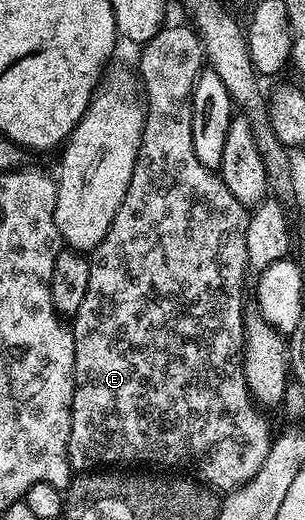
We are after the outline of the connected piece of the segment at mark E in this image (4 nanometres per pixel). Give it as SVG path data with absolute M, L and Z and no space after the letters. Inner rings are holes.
M164 25L158 33L142 44L139 55L139 67L137 66L137 74L141 80L141 89L145 94L145 106L147 108L147 116L143 122L143 136L141 137L141 145L137 153L137 161L133 165L133 177L129 181L129 189L125 193L125 201L121 201L121 209L117 209L117 217L113 217L113 225L109 225L109 233L105 233L105 237L97 244L95 250L90 252L89 258L89 286L85 293L85 298L81 300L81 309L77 309L77 313L73 317L70 324L71 332L75 338L75 356L73 357L73 369L75 370L75 388L73 389L73 405L71 406L71 432L69 433L69 445L67 446L67 460L71 462L72 472L90 473L96 469L111 469L116 465L114 463L144 463L144 468L155 469L151 467L184 467L184 472L190 473L196 480L202 481L206 486L214 489L219 493L230 493L236 491L239 487L245 486L247 482L257 473L257 469L261 469L261 461L265 461L265 453L269 453L271 441L273 438L273 430L267 424L267 419L262 415L260 404L257 402L251 390L247 388L247 378L245 377L245 369L243 368L243 355L245 352L245 344L247 341L248 328L243 327L243 290L247 287L247 271L249 272L249 264L247 262L247 246L245 245L245 235L249 233L249 221L251 216L248 208L244 207L241 201L237 201L237 197L233 197L233 193L229 193L229 189L225 189L223 178L218 175L212 168L201 165L201 161L197 161L197 153L193 153L193 113L191 112L191 94L195 88L197 77L205 69L205 58L202 41L198 32L187 27L171 27Z

